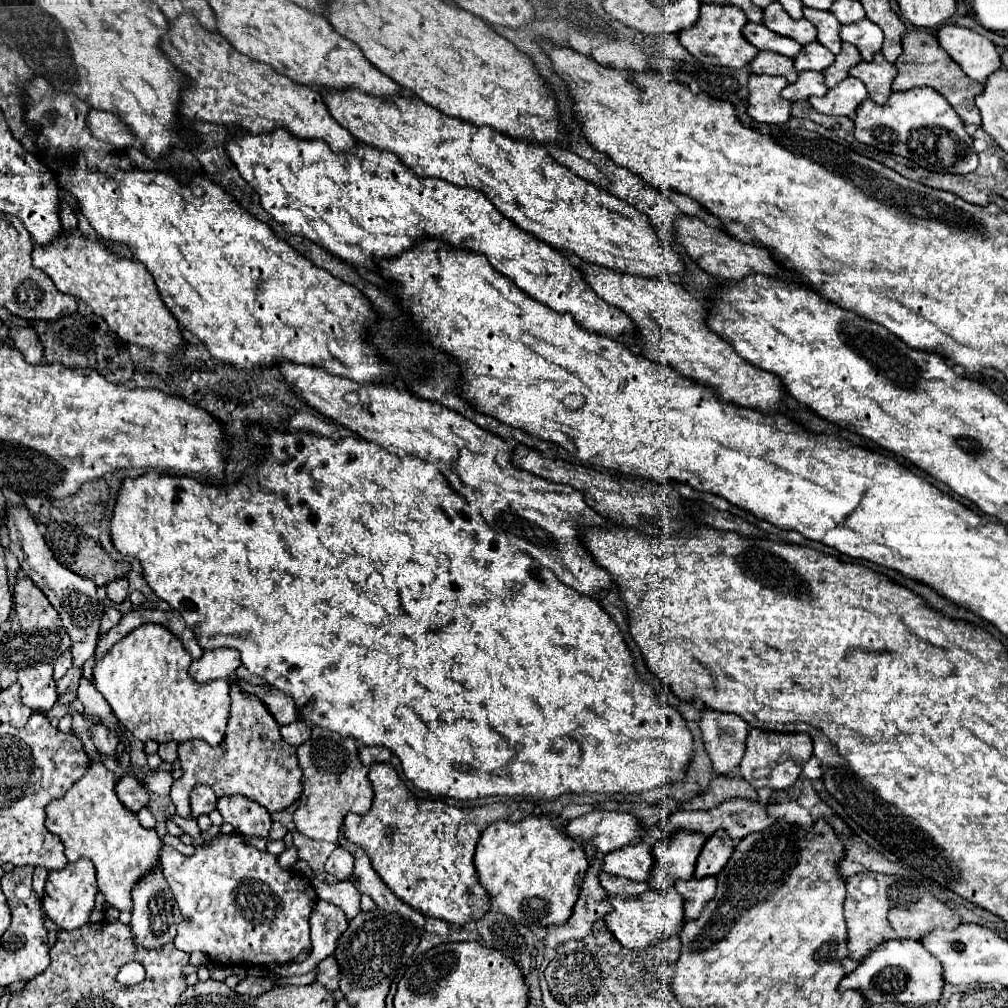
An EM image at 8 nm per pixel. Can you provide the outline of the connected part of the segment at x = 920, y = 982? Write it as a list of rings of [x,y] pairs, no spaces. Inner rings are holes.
[[[888,940],[840,982],[840,990],[860,990],[870,1004],[896,1002],[922,1006],[940,1000],[944,984],[942,964],[918,940]]]

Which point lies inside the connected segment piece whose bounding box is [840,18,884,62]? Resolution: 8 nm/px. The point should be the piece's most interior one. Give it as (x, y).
(865, 35)

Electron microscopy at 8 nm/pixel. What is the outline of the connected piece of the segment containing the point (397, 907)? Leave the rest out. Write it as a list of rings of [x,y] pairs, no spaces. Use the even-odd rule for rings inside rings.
[[[340,832],[340,838],[338,838],[338,844],[342,848],[346,848],[354,856],[352,882],[356,884],[356,888],[362,894],[368,894],[378,906],[384,906],[384,910],[392,910],[396,914],[404,914],[404,918],[412,918],[412,922],[416,922],[416,926],[420,926],[420,930],[422,930],[424,916],[414,912],[408,904],[404,904],[400,898],[396,898],[396,894],[392,894],[392,890],[382,882],[382,878],[372,868],[372,862],[368,858],[368,854],[360,846],[356,846],[354,842],[348,842],[342,832]]]

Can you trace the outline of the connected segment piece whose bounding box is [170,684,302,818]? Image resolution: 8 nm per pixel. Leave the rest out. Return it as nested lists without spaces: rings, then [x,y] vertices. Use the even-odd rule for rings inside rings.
[[[232,684],[232,708],[224,742],[216,748],[200,740],[188,740],[178,746],[184,776],[174,782],[170,792],[176,814],[190,818],[190,790],[196,784],[210,786],[216,796],[244,794],[262,804],[270,814],[294,804],[302,792],[302,770],[298,766],[296,748],[282,740],[278,728],[278,722],[256,696],[242,694],[242,690]]]

